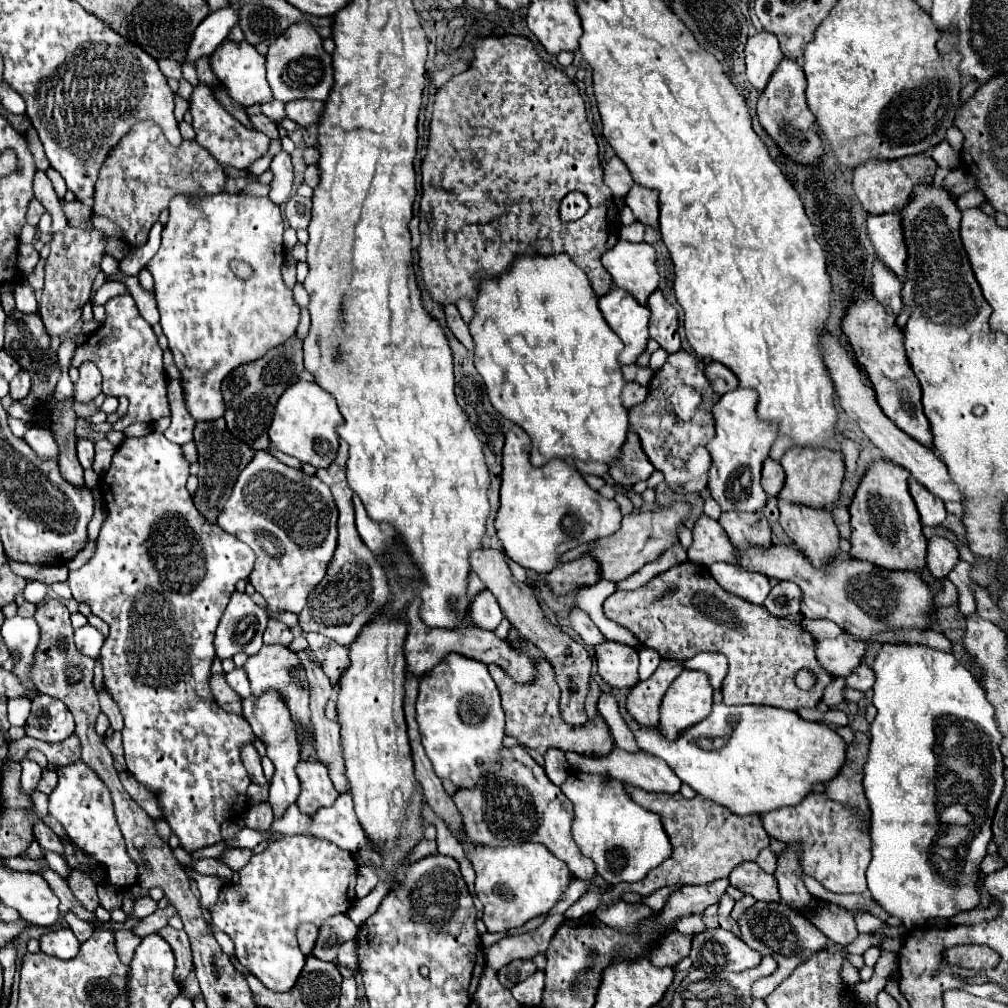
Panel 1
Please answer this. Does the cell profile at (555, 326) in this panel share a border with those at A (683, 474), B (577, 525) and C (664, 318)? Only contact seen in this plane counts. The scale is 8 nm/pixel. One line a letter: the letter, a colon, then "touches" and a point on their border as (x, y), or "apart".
A: touches (628, 419)
B: touches (530, 446)
C: apart

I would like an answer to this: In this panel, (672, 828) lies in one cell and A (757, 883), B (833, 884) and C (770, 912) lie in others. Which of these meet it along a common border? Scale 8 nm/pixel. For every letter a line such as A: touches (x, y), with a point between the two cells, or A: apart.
A: touches (740, 864)
B: touches (763, 827)
C: apart

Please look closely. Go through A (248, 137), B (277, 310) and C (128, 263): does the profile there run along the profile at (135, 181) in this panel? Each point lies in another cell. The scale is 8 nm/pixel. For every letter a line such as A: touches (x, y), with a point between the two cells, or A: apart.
A: touches (210, 153)
B: touches (191, 193)
C: touches (147, 237)

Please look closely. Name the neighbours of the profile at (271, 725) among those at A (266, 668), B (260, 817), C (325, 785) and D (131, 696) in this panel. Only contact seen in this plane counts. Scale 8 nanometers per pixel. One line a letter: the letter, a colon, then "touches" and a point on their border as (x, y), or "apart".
A: touches (289, 714)
B: touches (271, 807)
C: touches (298, 779)
D: touches (249, 726)

